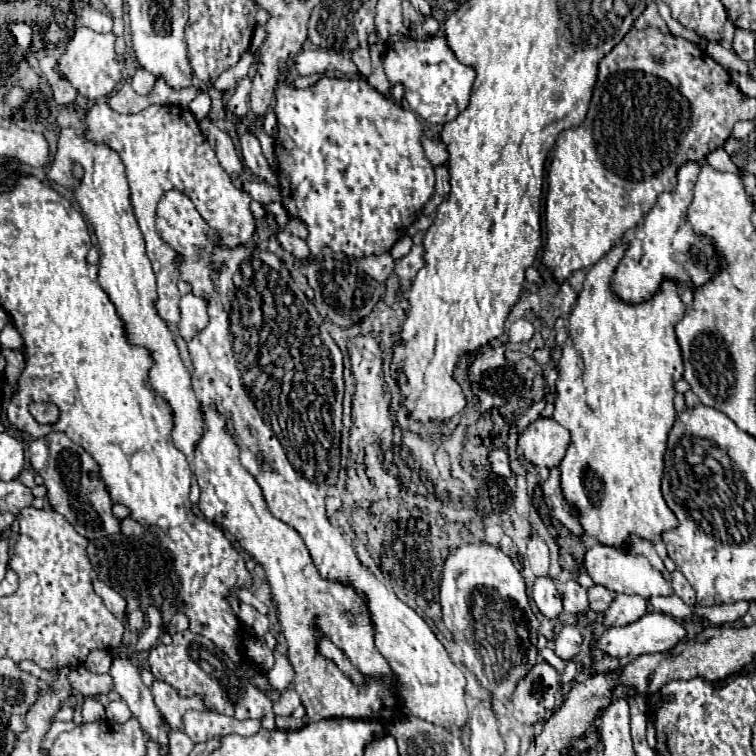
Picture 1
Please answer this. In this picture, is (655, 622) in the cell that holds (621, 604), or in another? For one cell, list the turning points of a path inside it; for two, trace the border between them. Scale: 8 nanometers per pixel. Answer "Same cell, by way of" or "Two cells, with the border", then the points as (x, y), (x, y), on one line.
Two cells, with the border (603, 629), (623, 627), (624, 625), (635, 623), (649, 610)

